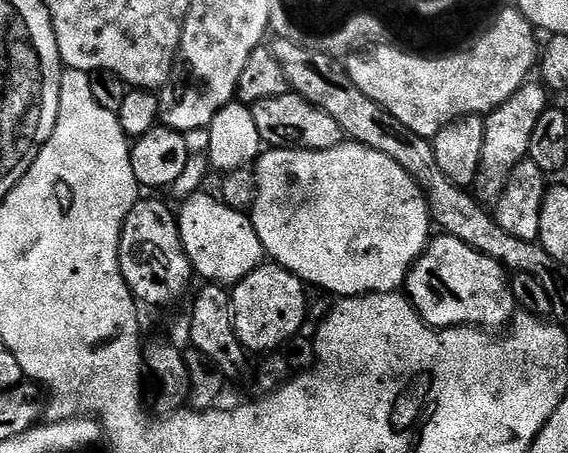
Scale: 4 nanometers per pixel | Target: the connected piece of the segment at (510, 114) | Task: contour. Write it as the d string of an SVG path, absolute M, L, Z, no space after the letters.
M527 82L520 86L520 90L516 90L516 94L512 94L512 98L508 98L508 102L504 102L495 112L485 117L484 150L480 154L480 170L472 185L473 195L483 205L493 206L498 203L516 166L520 166L520 162L529 157L532 130L540 119L540 114L544 114L548 107L546 96L548 97L547 89L541 83Z

